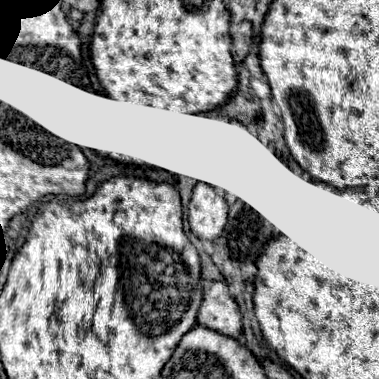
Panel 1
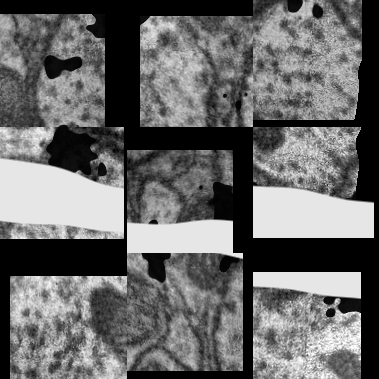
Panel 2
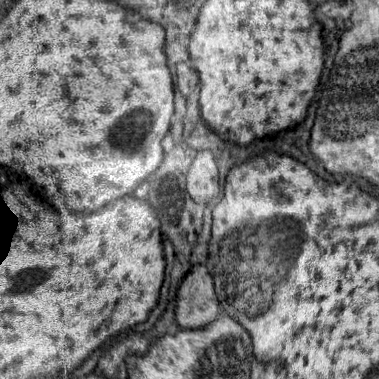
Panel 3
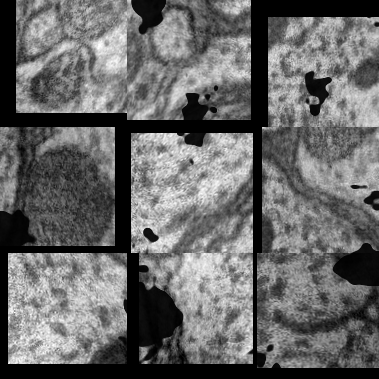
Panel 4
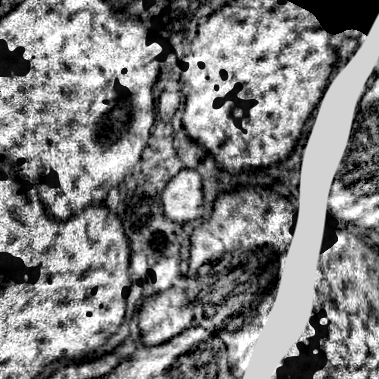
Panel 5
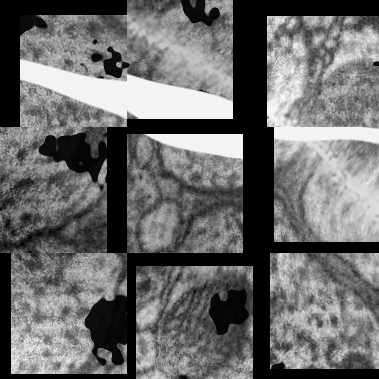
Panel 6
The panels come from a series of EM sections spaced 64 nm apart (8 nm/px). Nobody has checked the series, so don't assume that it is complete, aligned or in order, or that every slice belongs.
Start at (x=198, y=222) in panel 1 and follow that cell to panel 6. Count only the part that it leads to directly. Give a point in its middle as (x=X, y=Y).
(x=160, y=225)

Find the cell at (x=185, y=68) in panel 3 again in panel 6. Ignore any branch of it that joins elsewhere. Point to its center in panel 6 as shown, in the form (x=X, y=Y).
(x=143, y=150)

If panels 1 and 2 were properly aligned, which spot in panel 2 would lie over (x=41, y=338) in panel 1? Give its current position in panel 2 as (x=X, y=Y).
(x=18, y=370)

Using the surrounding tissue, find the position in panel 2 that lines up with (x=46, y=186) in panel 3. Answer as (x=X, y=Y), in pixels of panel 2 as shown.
(x=332, y=165)

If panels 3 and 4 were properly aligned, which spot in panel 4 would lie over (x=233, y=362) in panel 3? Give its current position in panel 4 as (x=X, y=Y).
(x=63, y=79)

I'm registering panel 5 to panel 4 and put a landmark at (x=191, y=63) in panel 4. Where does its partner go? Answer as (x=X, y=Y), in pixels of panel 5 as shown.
(x=201, y=228)

